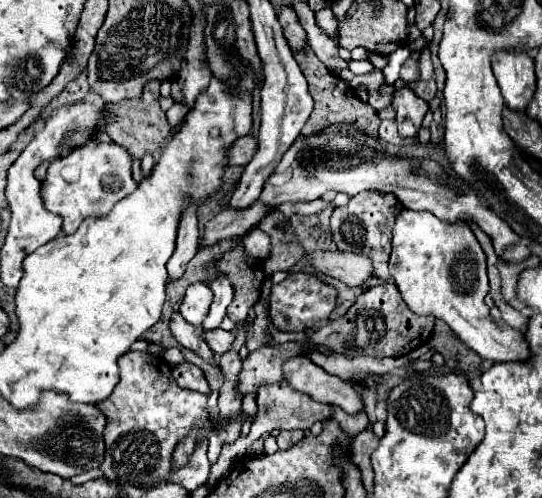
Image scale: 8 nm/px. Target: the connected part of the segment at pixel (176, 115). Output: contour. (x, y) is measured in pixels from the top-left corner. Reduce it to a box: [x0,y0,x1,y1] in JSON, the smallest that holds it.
[166,103,188,125]

